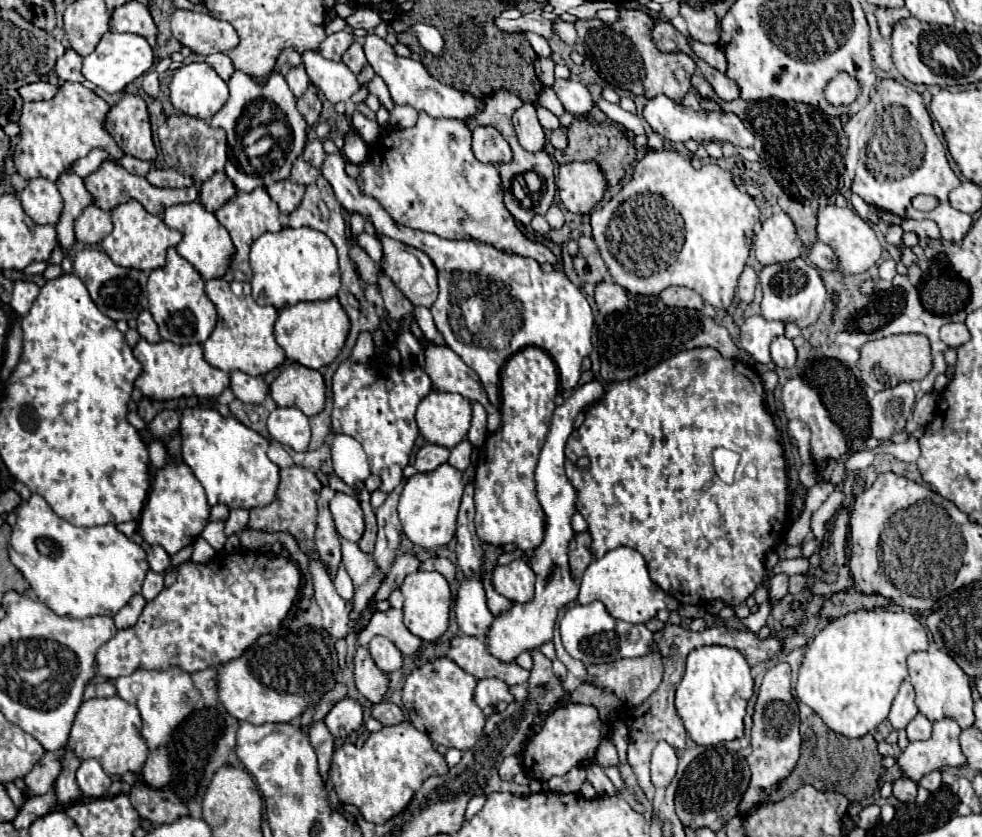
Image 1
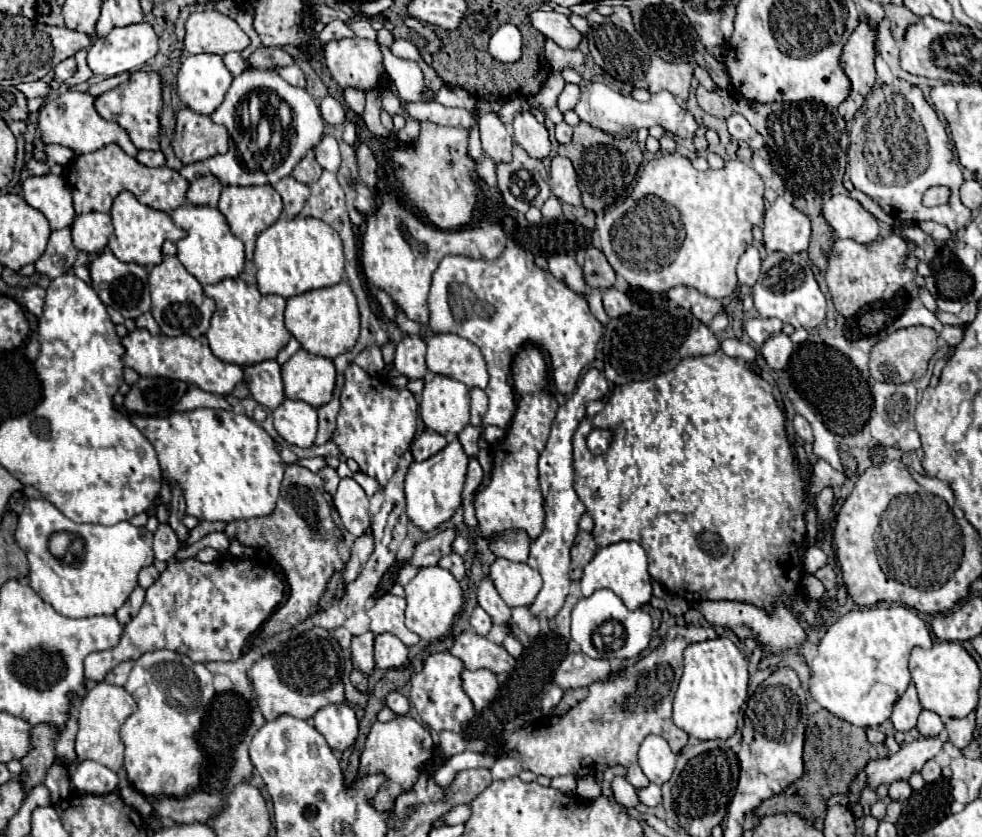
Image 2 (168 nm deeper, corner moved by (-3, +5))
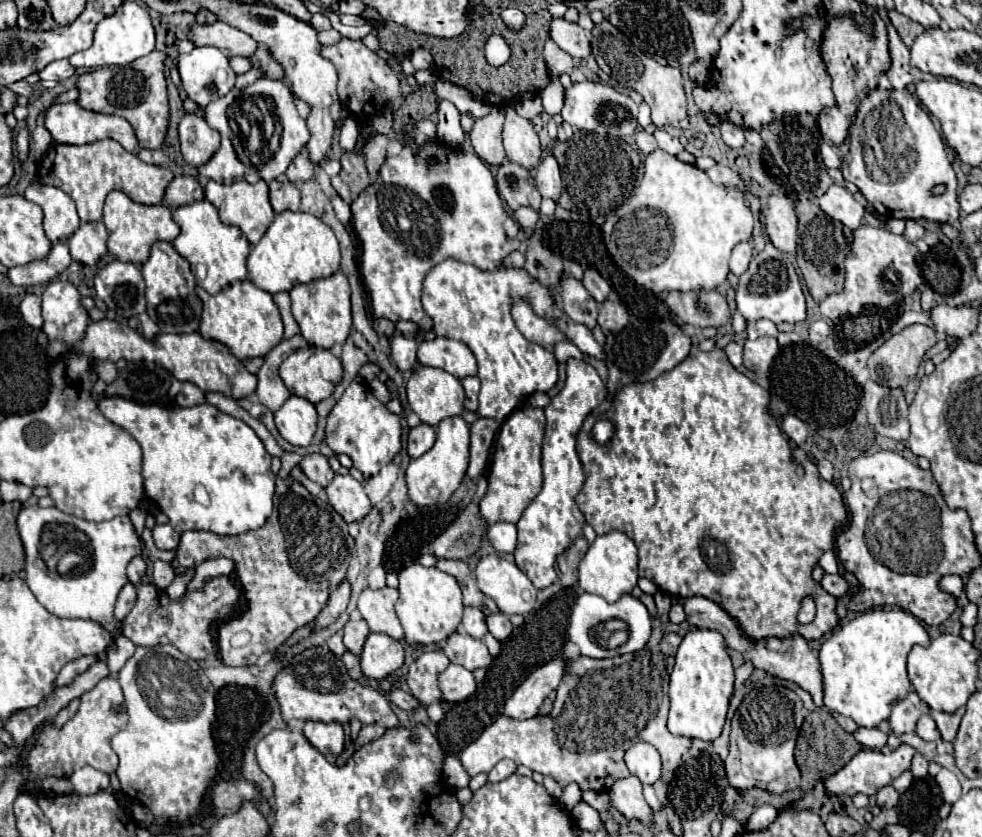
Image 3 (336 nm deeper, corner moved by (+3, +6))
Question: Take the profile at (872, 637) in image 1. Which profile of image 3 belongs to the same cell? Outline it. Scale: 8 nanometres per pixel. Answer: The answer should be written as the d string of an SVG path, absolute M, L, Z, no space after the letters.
M899 607L873 609L837 625L819 649L825 709L851 717L867 729L889 719L893 701L903 699L911 689L905 663L913 645L927 647L929 635L911 613Z

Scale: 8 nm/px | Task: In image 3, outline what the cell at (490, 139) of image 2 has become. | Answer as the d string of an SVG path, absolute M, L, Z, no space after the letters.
M493 107L485 117L479 117L469 133L475 153L489 165L501 165L505 161L505 149L501 143L501 129L505 121L505 111Z

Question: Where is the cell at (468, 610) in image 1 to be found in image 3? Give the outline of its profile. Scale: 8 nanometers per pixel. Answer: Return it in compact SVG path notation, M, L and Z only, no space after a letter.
M465 607L465 613L463 613L463 629L471 637L475 637L475 639L483 639L483 635L487 633L483 611L477 609L477 607Z

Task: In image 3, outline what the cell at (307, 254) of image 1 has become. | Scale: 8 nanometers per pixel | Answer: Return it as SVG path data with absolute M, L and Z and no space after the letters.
M285 211L275 217L261 241L253 245L247 259L247 271L255 287L275 295L281 291L291 291L295 285L301 283L331 277L339 271L339 259L339 243L331 227L327 227L315 215Z

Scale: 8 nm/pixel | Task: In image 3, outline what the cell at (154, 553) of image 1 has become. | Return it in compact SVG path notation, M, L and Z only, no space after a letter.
M169 523L153 527L153 539L157 549L175 549L179 545L179 537L181 535Z

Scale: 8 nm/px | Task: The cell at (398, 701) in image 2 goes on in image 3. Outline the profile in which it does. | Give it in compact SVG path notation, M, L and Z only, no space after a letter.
M391 689L391 693L389 693L389 703L397 705L399 709L407 709L407 711L419 707L419 705L417 705L417 699L415 699L413 695L401 691L401 689Z

